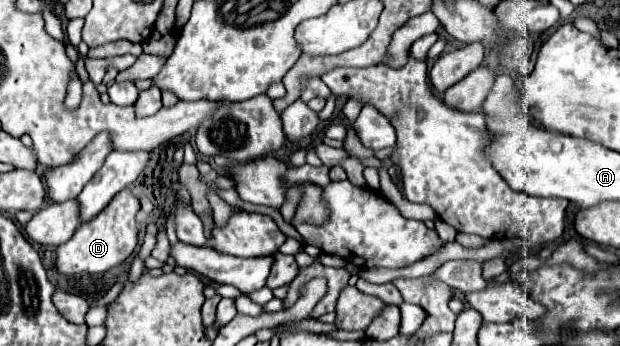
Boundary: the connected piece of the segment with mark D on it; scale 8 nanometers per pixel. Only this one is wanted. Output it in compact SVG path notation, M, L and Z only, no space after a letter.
M123 189L117 197L103 209L89 225L81 225L75 235L57 247L55 269L59 275L81 275L81 273L105 273L111 267L121 265L137 245L137 221L135 215L139 211L139 199L129 191Z

